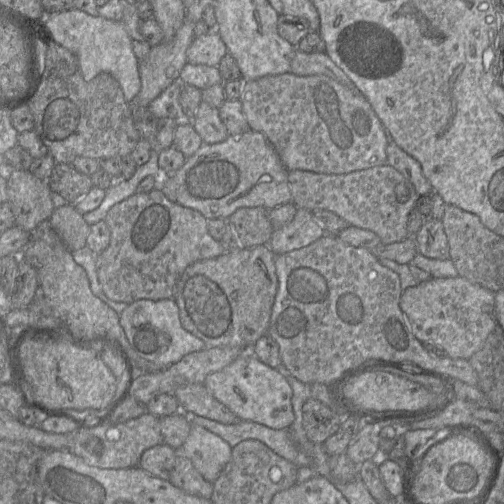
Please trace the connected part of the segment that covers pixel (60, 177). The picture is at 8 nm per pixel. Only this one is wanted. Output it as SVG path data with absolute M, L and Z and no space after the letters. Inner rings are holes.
M56 163L47 182L53 194L59 194L71 204L77 203L93 188L91 177L77 171L71 164Z

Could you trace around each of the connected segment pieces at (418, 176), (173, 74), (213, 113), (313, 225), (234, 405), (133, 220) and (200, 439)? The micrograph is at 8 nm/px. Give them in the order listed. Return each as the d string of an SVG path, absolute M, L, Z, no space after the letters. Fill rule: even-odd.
M392 140L387 146L387 164L402 173L420 196L430 196L434 192L431 183L423 174L420 163Z
M185 20L171 41L161 42L159 45L152 47L146 59L140 61L141 89L132 102L129 102L132 107L148 107L167 87L180 80L181 71L188 63L187 50L195 38L195 24Z
M202 101L192 120L192 125L205 144L223 142L229 133L219 116L219 109Z
M298 208L290 223L274 230L268 246L275 254L280 255L306 247L325 234L325 228L312 211Z
M243 350L239 357L223 369L209 374L206 389L241 420L263 424L275 430L288 430L295 419L292 408L292 388L285 370L272 368L260 361L251 350Z
M160 187L148 193L136 192L115 204L104 220L110 229L110 243L98 255L96 270L105 295L116 302L131 304L140 299L171 299L187 267L226 252L222 242L214 239L209 233L208 220L199 211L170 201Z
M191 423L190 433L181 446L195 469L208 482L214 483L232 455L232 447L220 436Z

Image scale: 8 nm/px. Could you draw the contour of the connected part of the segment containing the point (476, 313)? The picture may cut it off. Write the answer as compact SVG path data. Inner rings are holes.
M462 276L432 277L404 290L400 307L419 341L442 347L450 358L468 360L483 347L489 334L498 326L495 294L496 292Z

